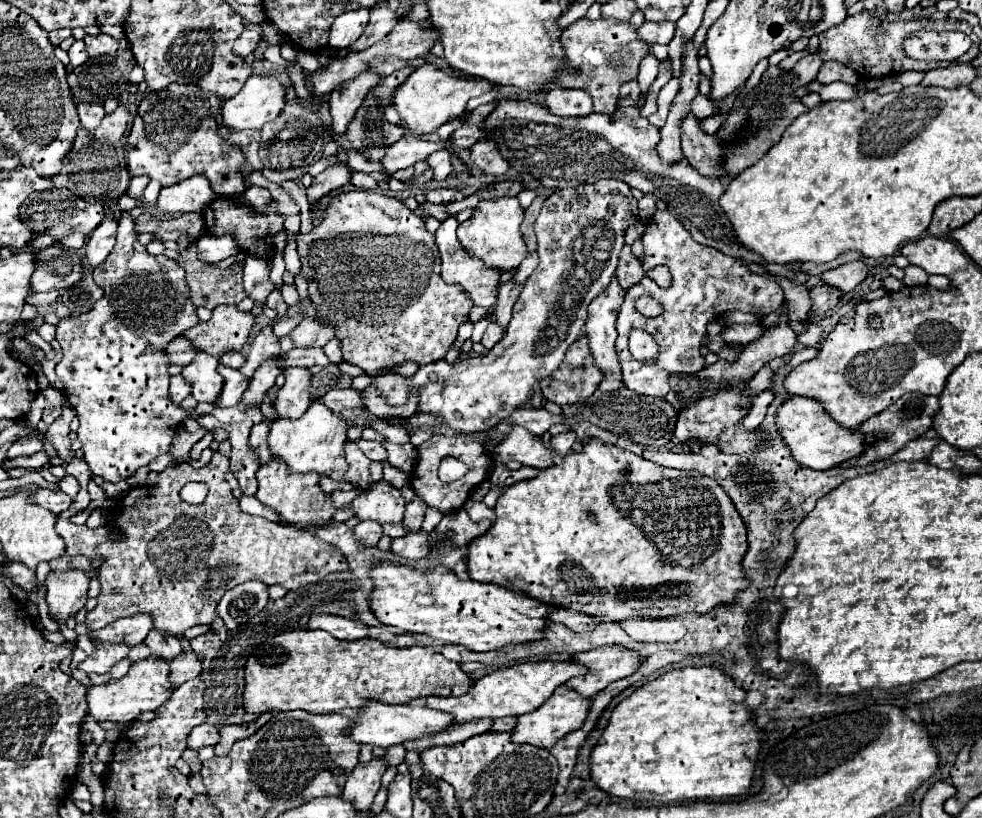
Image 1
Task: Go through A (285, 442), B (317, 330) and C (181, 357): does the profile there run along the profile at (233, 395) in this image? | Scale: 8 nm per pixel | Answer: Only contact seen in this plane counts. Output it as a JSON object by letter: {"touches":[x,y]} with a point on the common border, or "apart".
{"A":"apart","B":"apart","C":"apart"}

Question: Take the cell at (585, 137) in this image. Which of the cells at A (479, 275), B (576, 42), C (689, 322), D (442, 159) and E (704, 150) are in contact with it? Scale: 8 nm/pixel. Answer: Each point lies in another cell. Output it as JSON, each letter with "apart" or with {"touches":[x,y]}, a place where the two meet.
{"A":"apart","B":{"touches":[605,113]},"C":{"touches":[696,240]},"D":"apart","E":{"touches":[700,172]}}

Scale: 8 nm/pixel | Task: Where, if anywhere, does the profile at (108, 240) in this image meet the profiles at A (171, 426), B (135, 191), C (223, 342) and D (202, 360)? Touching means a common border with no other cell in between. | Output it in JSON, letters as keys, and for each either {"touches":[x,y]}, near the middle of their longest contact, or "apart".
{"A":{"touches":[113,246]},"B":"apart","C":"apart","D":"apart"}

